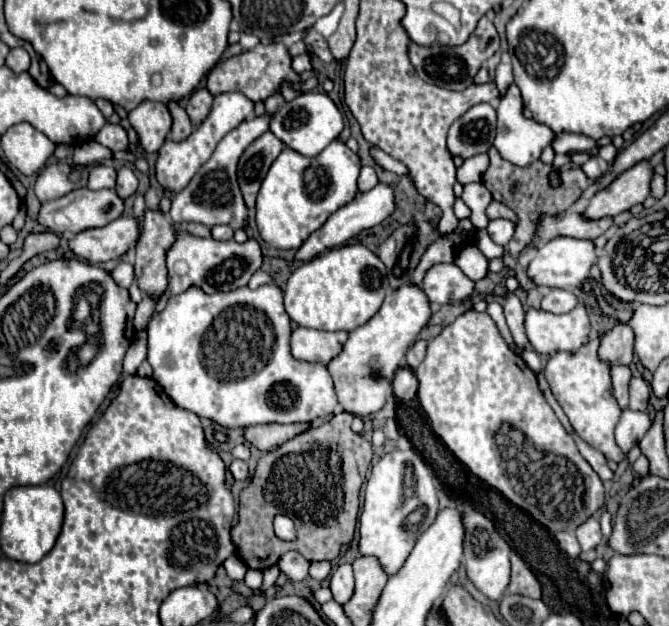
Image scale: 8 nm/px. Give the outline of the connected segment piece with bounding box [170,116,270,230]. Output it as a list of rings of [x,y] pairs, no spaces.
[[[258,116],[258,118],[244,120],[238,128],[234,128],[232,132],[228,132],[222,138],[218,148],[210,156],[210,160],[196,172],[196,176],[190,180],[190,184],[174,196],[172,210],[170,210],[170,216],[174,222],[182,222],[182,224],[200,222],[200,224],[206,224],[208,228],[212,228],[216,224],[228,224],[234,230],[238,230],[238,228],[246,230],[248,208],[246,208],[242,192],[238,188],[236,164],[238,164],[238,158],[242,156],[242,152],[246,150],[246,146],[252,144],[258,136],[262,136],[268,130],[268,122],[270,122],[270,116]]]

